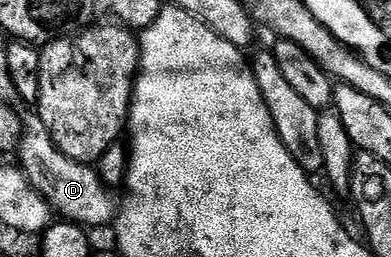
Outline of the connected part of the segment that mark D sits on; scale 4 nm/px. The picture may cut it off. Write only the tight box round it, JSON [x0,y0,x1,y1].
[17,113,120,229]

